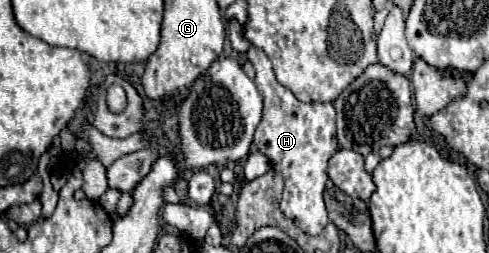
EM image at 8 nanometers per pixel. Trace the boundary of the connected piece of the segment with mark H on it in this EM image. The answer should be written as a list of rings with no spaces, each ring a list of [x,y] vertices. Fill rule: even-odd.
[[[248,50],[248,60],[254,64],[256,88],[264,98],[264,116],[256,128],[254,144],[256,148],[270,158],[270,164],[276,172],[284,176],[284,192],[280,210],[286,218],[296,220],[298,228],[310,236],[316,236],[328,224],[324,208],[324,186],[328,180],[326,164],[330,156],[338,150],[336,140],[336,110],[328,102],[300,102],[286,86],[282,86],[272,70],[268,56],[258,50]]]

